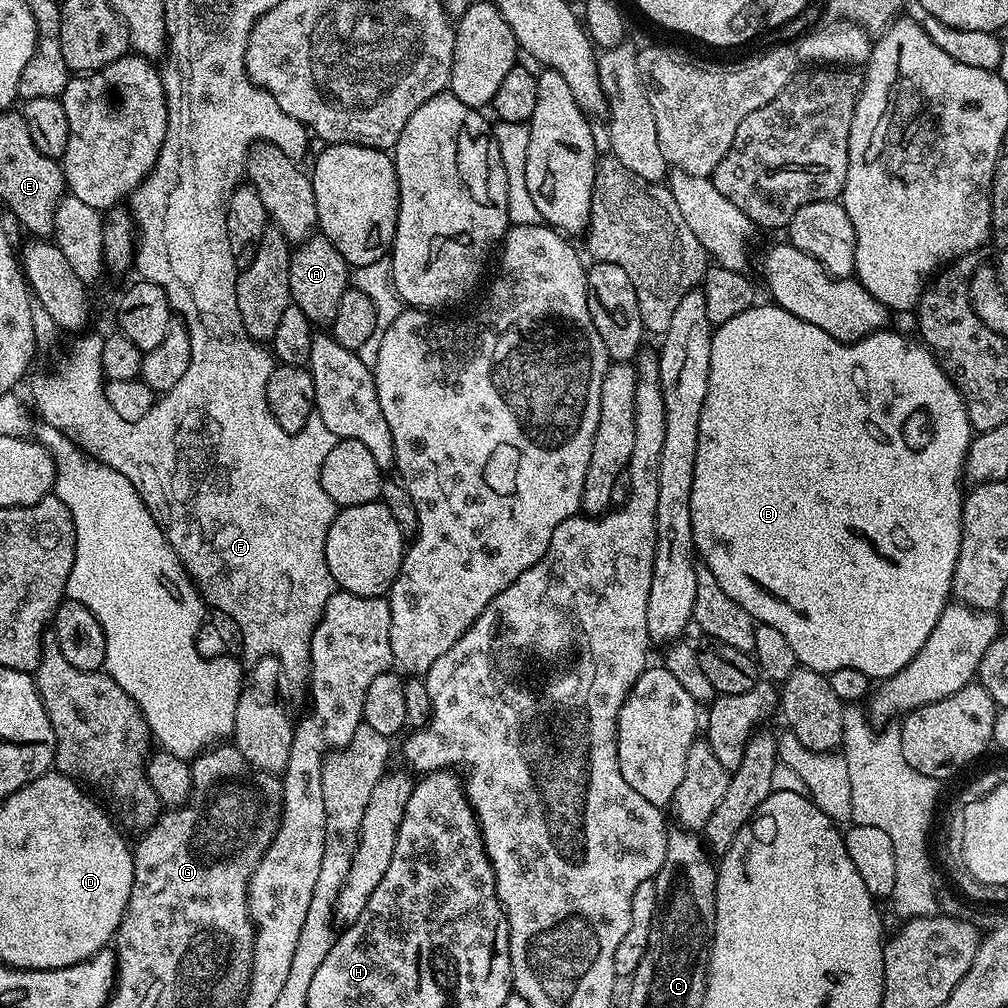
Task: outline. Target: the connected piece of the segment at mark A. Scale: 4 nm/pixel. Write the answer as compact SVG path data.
M314 234L292 252L290 290L292 303L297 304L314 326L330 326L338 314L338 302L350 287L350 266L338 250L322 234Z

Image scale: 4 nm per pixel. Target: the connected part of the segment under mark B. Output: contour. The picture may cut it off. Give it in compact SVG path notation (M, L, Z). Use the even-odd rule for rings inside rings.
M771 302L757 303L750 310L738 314L738 318L730 318L730 322L719 325L713 331L712 345L710 346L710 378L706 390L706 402L702 410L702 418L698 422L698 450L694 458L694 486L690 490L690 526L696 543L696 555L708 567L710 574L718 578L718 586L746 610L757 624L774 626L774 630L780 631L786 642L794 649L796 663L801 668L809 668L815 672L830 673L834 670L849 668L850 670L862 670L873 681L883 682L888 677L898 674L922 650L926 638L930 638L930 630L938 622L944 607L950 603L952 596L952 579L954 578L954 566L958 562L958 550L962 542L962 510L964 509L965 489L960 489L964 480L964 459L968 457L968 447L974 435L974 429L968 417L968 407L964 405L964 397L960 395L952 379L944 373L944 367L937 362L928 345L919 339L907 340L900 332L893 330L881 330L872 332L860 340L845 342L830 338L826 330L814 326L810 322L802 322L794 314L782 310L777 304Z

